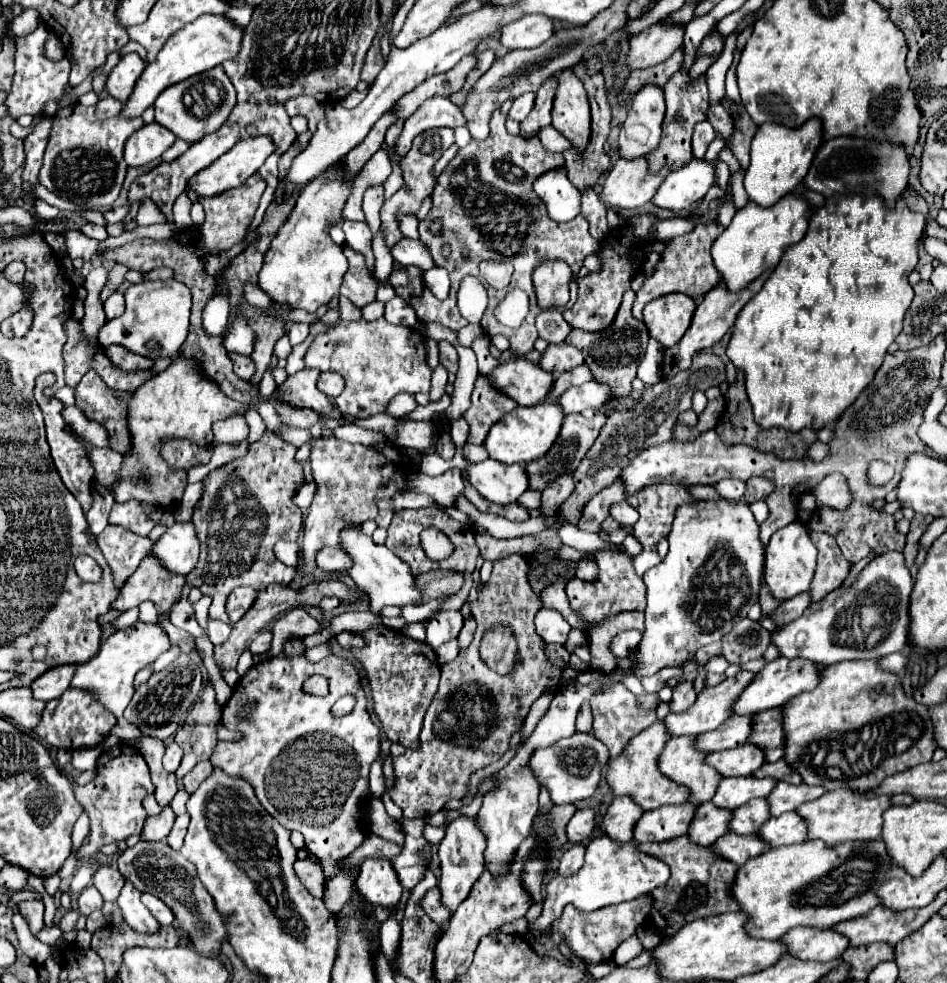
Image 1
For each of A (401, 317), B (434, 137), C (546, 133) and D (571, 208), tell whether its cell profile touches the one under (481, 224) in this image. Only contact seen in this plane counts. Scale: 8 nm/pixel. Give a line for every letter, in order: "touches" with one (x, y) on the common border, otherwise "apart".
A: touches (410, 306)
B: touches (433, 187)
C: touches (545, 148)
D: touches (543, 203)

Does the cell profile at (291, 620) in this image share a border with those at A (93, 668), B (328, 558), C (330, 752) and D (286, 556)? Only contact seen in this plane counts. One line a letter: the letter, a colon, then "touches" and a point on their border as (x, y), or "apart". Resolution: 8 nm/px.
A: apart
B: apart
C: touches (268, 658)
D: apart

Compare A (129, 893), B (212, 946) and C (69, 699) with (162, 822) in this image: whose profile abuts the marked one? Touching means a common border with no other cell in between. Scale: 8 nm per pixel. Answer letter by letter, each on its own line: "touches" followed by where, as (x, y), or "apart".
A: apart
B: touches (153, 841)
C: apart

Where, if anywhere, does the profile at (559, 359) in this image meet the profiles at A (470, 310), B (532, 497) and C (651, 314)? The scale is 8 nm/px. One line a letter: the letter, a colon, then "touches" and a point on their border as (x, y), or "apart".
A: apart
B: apart
C: apart

